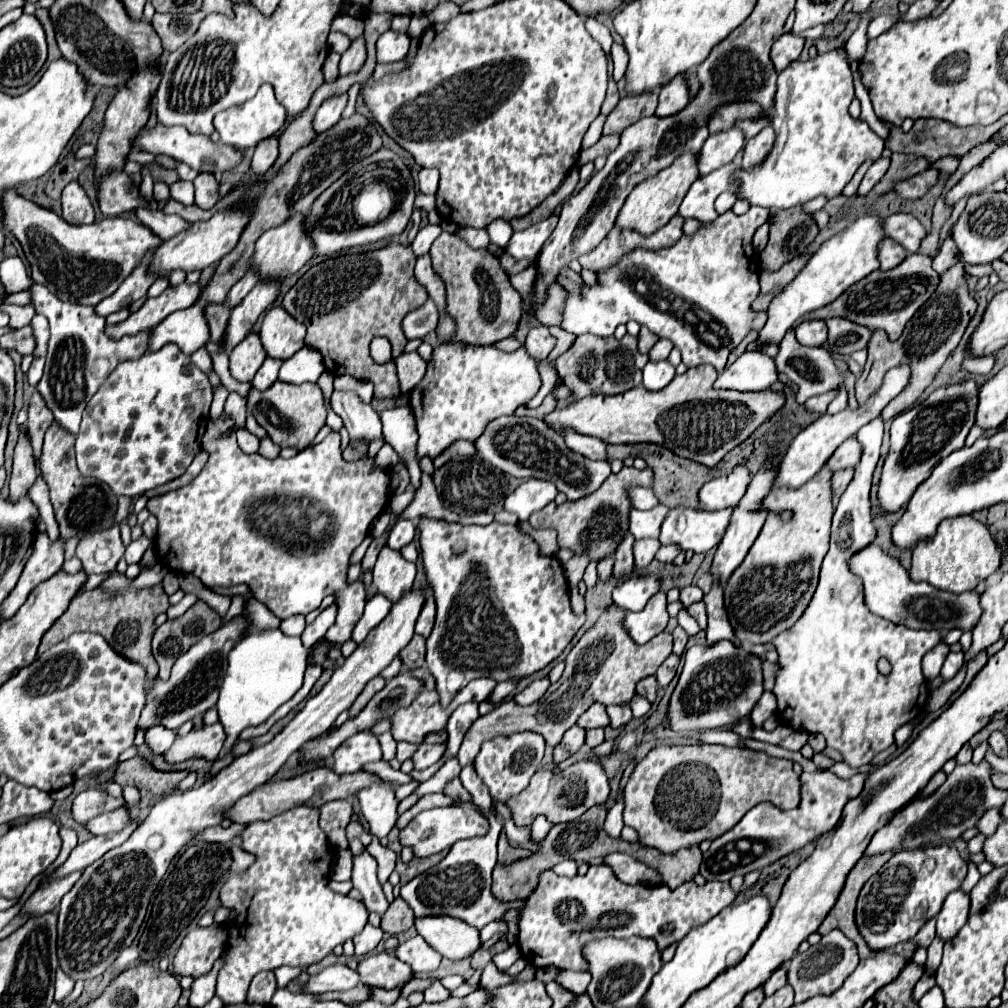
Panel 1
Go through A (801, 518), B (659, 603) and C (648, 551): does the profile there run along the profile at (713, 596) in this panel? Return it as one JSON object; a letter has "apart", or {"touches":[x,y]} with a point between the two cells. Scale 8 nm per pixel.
{"A":{"touches":[728,617]},"B":"apart","C":"apart"}

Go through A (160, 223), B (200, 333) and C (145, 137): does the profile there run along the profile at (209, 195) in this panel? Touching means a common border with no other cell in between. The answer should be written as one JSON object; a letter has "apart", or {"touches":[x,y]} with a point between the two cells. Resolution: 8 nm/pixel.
{"A":"apart","B":"apart","C":{"touches":[209,172]}}

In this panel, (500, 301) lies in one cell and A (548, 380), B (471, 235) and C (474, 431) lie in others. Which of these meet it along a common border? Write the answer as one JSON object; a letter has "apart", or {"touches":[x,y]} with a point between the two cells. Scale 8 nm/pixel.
{"A":"apart","B":{"touches":[468,243]},"C":{"touches":[468,343]}}

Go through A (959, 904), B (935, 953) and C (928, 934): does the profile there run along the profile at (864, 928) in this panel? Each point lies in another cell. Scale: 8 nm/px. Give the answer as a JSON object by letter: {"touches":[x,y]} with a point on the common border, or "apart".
{"A":{"touches":[945,899]},"B":"apart","C":{"touches":[921,927]}}

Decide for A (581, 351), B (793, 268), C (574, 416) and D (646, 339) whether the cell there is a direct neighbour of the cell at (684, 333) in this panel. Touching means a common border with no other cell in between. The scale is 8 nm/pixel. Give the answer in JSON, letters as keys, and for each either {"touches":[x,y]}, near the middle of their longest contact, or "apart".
{"A":{"touches":[595,335]},"B":{"touches":[758,295]},"C":{"touches":[705,364]},"D":{"touches":[651,331]}}

